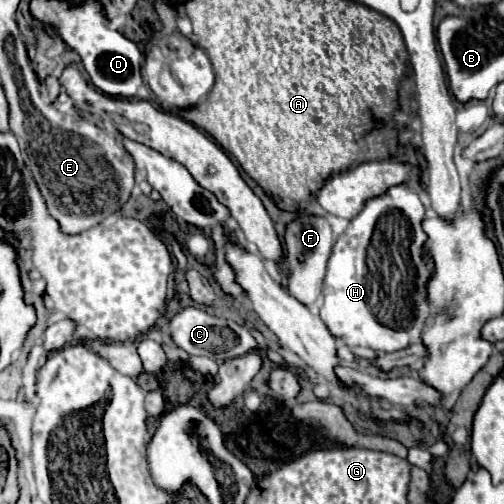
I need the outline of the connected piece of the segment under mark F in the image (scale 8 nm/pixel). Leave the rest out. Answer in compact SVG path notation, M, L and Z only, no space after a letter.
M298 215L286 225L284 231L284 263L288 267L288 293L304 305L316 303L320 295L320 285L326 273L326 261L334 243L334 233L324 215Z

